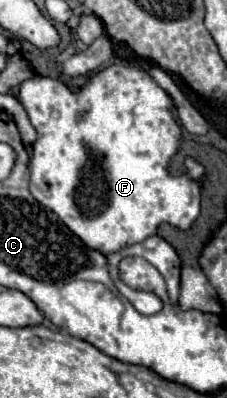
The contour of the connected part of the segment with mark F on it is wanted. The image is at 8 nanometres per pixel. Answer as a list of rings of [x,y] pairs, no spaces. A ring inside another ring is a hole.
[[[110,64],[88,78],[78,92],[72,92],[60,80],[36,76],[20,84],[18,100],[38,132],[30,158],[30,192],[42,206],[56,212],[86,246],[110,254],[156,234],[162,222],[186,230],[198,218],[204,167],[187,157],[185,174],[180,178],[168,174],[168,162],[182,146],[182,126],[172,114],[176,108],[172,96],[148,72],[134,66]]]

